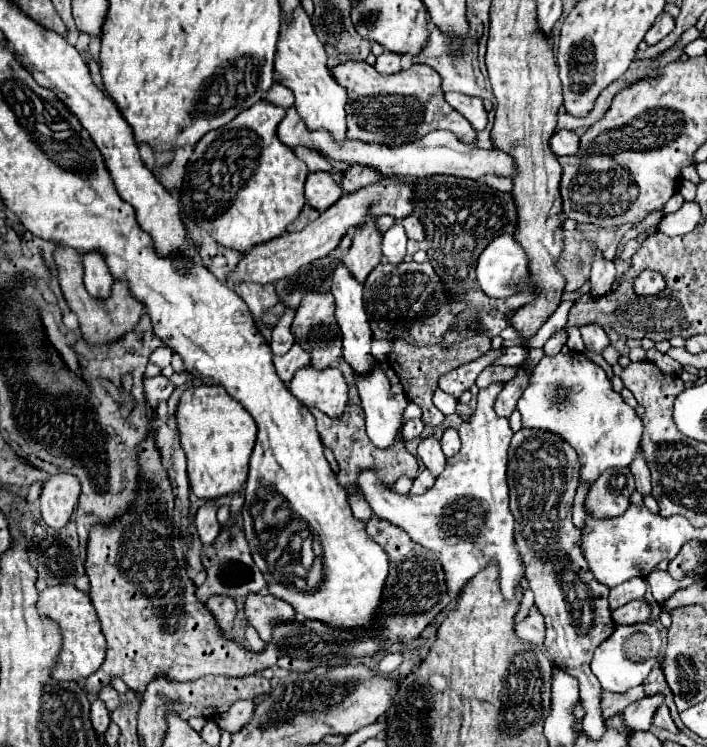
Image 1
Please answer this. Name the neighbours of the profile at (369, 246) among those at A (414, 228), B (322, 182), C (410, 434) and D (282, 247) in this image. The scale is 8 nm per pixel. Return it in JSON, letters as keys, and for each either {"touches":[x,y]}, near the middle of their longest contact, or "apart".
{"A":"apart","B":"apart","C":"apart","D":{"touches":[363,221]}}

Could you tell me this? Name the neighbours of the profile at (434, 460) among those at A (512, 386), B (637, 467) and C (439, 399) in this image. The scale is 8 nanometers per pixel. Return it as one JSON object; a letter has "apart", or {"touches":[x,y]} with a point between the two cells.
{"A":"apart","B":"apart","C":"apart"}

